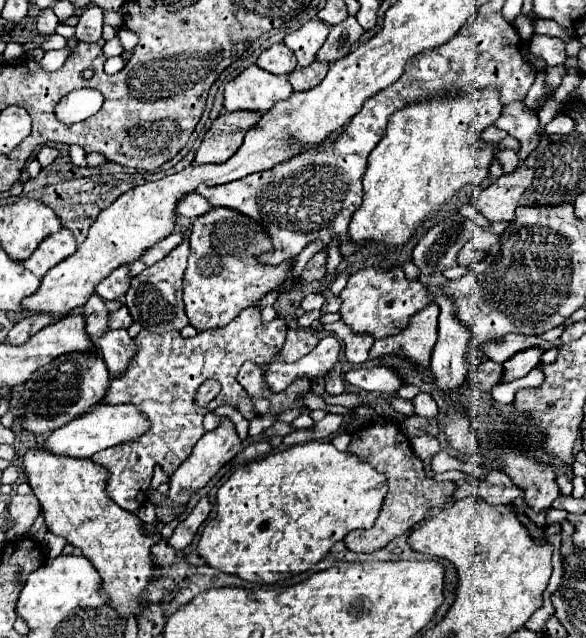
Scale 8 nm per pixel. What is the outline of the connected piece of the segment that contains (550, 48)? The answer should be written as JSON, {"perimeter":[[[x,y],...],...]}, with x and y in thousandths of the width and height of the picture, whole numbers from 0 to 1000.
{"perimeter":[[[910,56],[903,66],[903,82],[923,94],[930,94],[933,103],[951,103],[964,100],[968,85],[964,85],[964,66],[944,56]]]}

